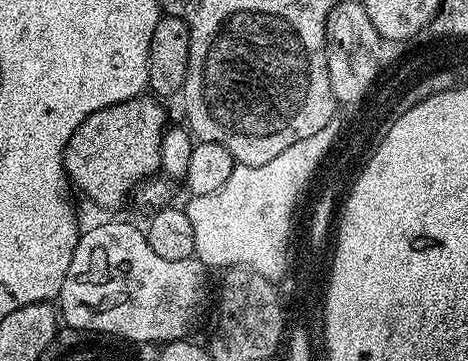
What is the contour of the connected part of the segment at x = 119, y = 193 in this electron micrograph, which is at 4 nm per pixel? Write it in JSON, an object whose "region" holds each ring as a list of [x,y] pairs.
{"region":[[[152,95],[131,97],[129,101],[114,103],[102,111],[94,111],[70,135],[64,148],[64,172],[69,182],[76,185],[100,209],[116,209],[141,183],[149,180],[160,168],[160,144],[168,117],[164,114],[161,102]]]}

